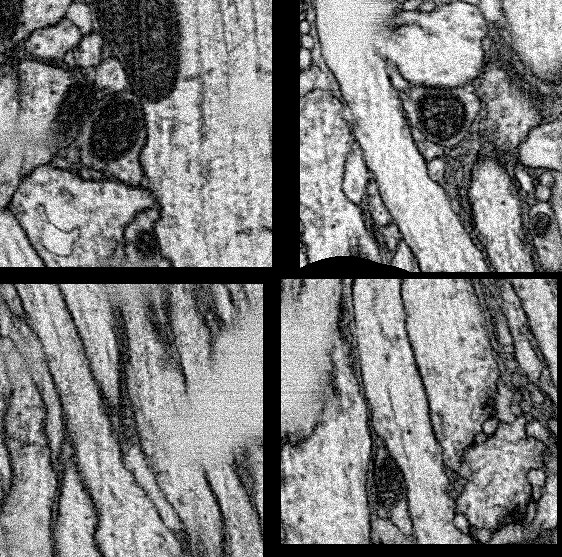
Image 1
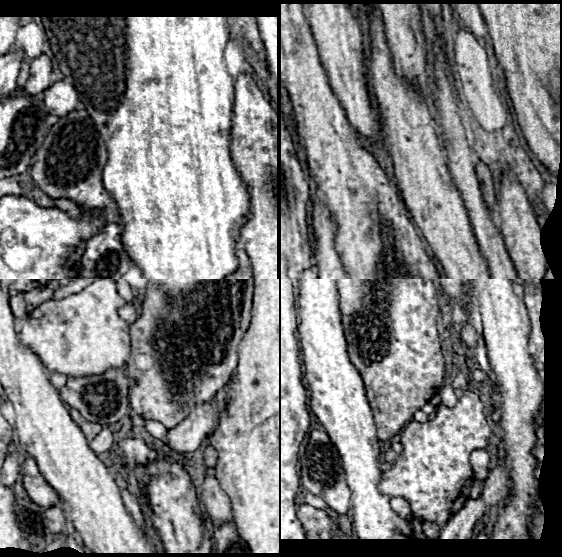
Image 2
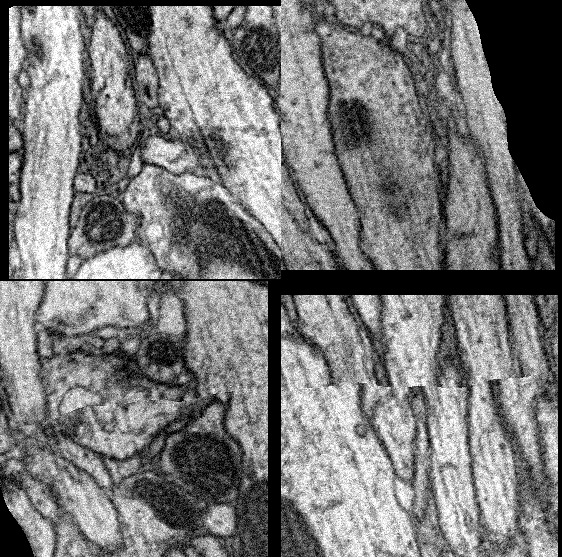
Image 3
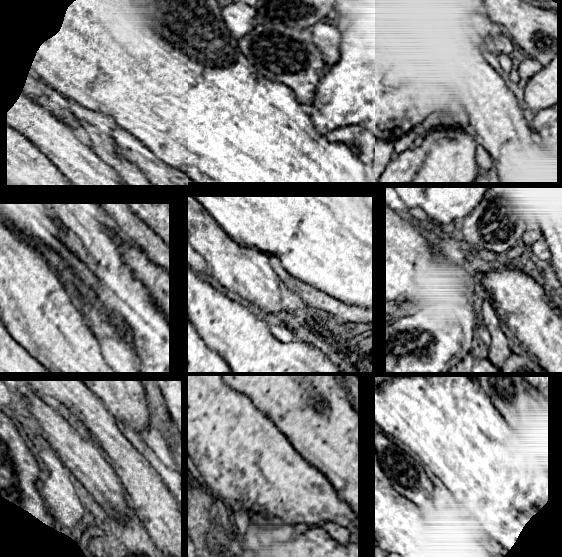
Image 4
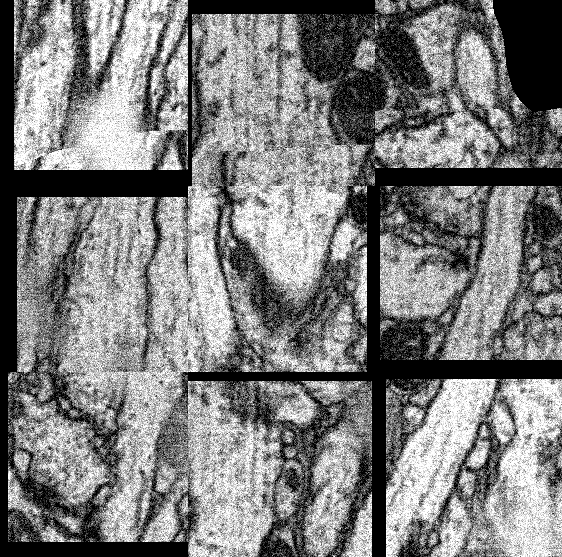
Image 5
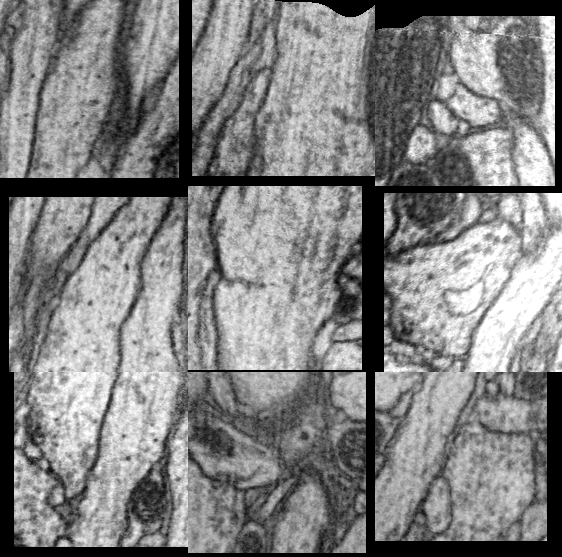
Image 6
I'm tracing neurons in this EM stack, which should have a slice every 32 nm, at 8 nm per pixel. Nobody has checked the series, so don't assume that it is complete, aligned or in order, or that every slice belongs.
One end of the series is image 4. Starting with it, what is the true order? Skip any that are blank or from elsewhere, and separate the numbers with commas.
4, 6, 1, 5, 3, 2

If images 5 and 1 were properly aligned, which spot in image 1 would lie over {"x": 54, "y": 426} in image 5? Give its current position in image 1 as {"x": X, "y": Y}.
{"x": 501, "y": 448}

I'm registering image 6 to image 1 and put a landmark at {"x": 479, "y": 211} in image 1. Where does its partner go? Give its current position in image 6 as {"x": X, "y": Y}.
{"x": 313, "y": 536}

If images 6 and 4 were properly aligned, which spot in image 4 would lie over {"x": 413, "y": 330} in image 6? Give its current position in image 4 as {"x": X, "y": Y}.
{"x": 396, "y": 122}

